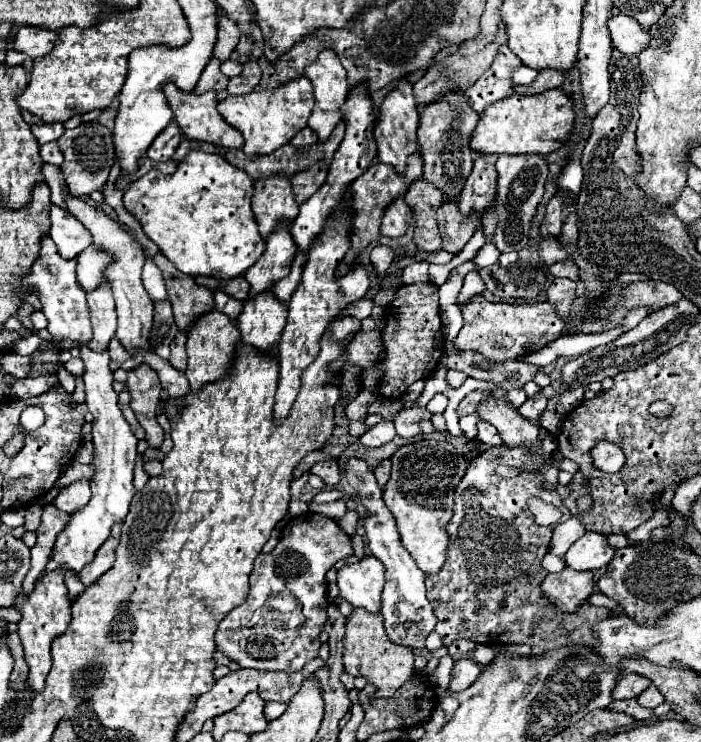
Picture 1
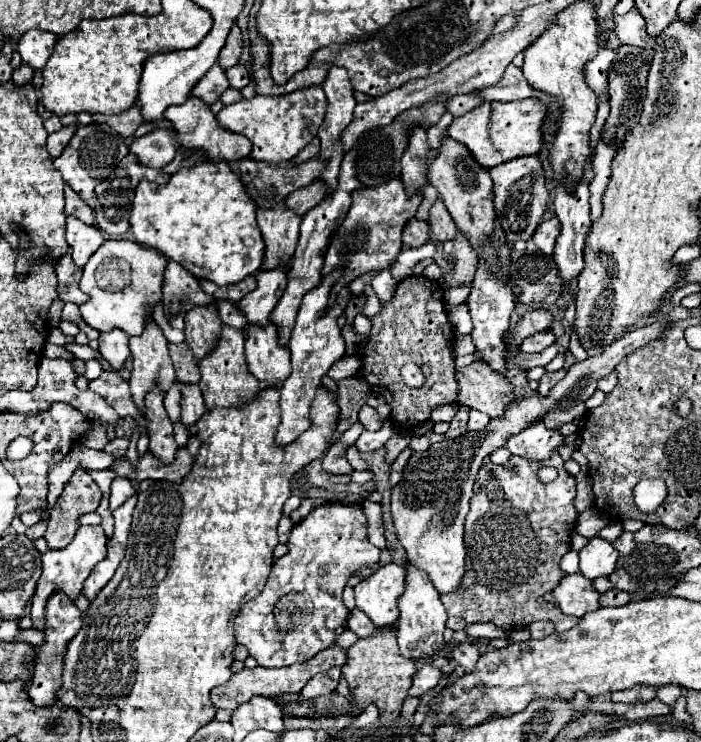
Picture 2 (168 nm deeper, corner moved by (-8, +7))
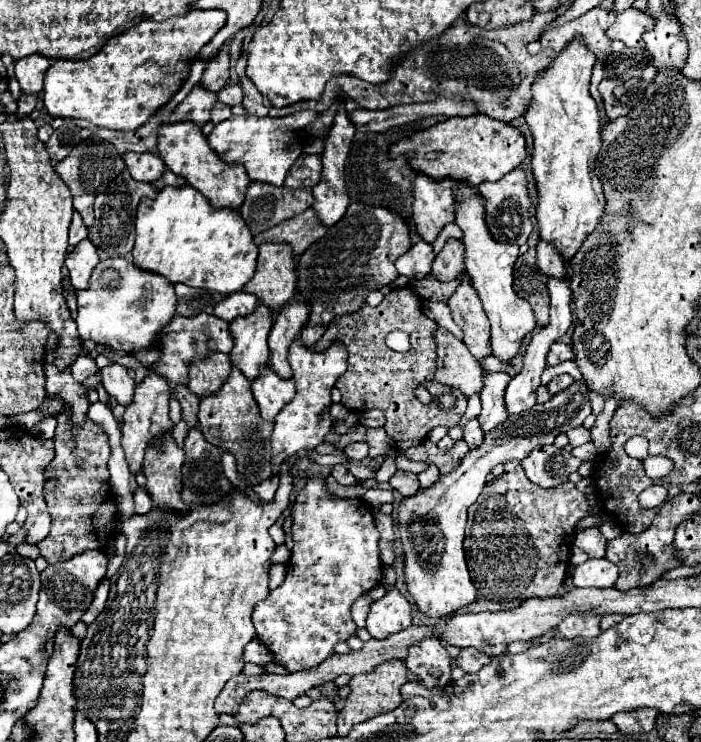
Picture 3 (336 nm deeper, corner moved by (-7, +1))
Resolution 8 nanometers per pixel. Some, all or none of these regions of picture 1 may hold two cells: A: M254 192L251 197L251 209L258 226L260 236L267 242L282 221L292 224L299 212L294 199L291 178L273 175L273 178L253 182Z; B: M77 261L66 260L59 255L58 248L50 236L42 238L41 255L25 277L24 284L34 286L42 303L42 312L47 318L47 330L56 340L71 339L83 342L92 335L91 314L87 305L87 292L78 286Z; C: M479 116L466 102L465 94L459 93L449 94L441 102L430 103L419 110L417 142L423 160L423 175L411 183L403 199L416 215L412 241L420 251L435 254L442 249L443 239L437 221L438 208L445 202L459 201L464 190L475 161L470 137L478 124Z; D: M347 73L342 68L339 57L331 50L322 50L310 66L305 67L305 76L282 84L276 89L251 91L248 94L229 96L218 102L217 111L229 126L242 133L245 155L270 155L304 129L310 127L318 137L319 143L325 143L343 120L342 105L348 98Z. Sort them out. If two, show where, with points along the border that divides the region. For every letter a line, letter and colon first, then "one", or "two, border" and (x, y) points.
A: one
B: one
C: two, border (422, 178), (429, 182), (442, 195), (445, 201)
D: two, border (305, 76), (311, 85), (314, 98), (314, 104), (307, 125)

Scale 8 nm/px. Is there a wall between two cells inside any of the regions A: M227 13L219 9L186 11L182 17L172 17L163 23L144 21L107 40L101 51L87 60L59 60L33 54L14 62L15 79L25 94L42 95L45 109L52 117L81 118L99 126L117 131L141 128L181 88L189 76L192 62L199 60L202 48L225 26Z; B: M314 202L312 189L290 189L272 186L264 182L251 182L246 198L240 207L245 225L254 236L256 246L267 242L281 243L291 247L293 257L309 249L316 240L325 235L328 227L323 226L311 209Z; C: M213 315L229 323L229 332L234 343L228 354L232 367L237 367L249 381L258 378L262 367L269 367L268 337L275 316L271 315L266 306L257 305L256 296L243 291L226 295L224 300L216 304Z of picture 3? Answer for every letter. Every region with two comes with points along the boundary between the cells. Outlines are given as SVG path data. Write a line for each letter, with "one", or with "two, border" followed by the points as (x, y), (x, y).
A: two, border (53, 60), (44, 72), (41, 93)
B: two, border (310, 207), (257, 233), (254, 237)
C: two, border (257, 305), (249, 315), (235, 317), (230, 323)

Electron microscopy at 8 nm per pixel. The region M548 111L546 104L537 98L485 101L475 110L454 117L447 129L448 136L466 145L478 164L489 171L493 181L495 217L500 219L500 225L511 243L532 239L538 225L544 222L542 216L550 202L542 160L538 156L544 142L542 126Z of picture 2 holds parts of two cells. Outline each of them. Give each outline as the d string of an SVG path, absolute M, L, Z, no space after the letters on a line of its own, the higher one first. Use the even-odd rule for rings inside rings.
M537 98L510 102L485 101L475 110L463 116L454 117L447 133L452 139L466 145L478 164L488 170L508 160L538 155L544 142L542 126L544 126L548 111L546 104Z
M533 154L508 160L488 169L490 180L493 181L495 217L500 219L508 242L527 242L532 239L538 225L544 222L542 216L547 210L551 196L546 187L546 176L542 166L540 156Z

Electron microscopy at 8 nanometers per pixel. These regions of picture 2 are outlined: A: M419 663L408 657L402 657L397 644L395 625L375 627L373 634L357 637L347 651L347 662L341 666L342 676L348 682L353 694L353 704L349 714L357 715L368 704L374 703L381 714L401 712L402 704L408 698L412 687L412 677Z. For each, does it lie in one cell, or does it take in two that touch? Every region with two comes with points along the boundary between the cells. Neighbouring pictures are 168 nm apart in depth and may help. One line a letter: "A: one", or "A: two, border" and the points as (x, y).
A: one

